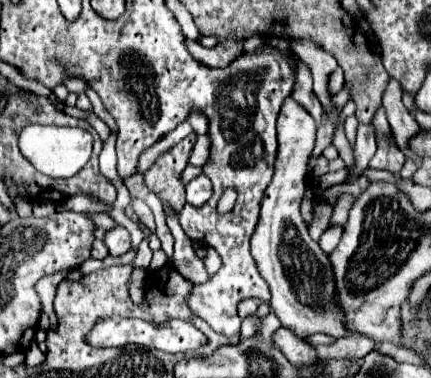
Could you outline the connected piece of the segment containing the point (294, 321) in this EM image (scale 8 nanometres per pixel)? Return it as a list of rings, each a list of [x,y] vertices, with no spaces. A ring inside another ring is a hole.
[[[287,97],[277,119],[279,151],[275,159],[275,175],[261,199],[261,219],[251,237],[251,255],[257,261],[259,273],[269,283],[269,305],[283,327],[293,329],[301,339],[315,333],[327,333],[339,339],[351,333],[343,333],[343,325],[339,325],[331,263],[321,247],[309,237],[307,225],[299,211],[305,195],[303,177],[307,175],[307,161],[315,145],[315,131],[317,125],[305,107],[293,97]]]

